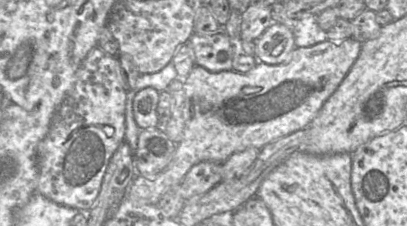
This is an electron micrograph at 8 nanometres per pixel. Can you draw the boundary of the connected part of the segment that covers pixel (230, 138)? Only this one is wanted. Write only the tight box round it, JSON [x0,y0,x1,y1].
[125,38,361,205]

